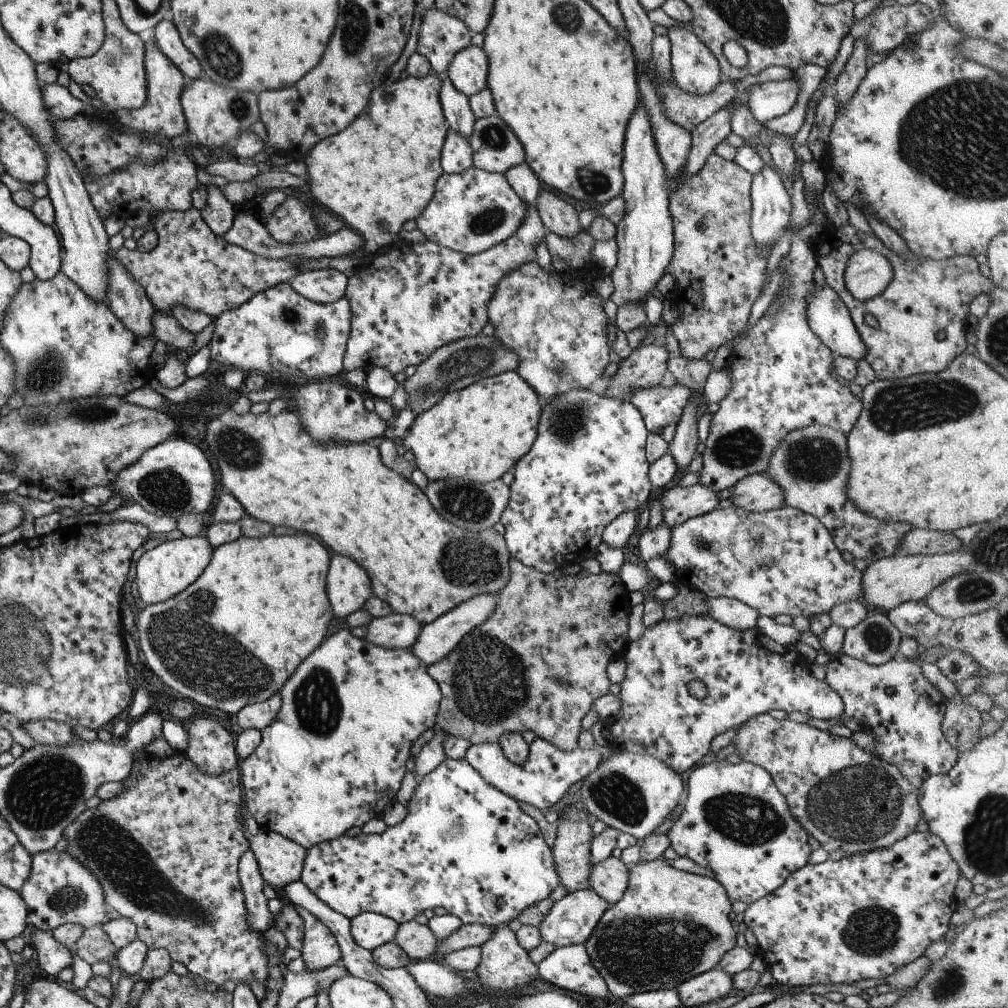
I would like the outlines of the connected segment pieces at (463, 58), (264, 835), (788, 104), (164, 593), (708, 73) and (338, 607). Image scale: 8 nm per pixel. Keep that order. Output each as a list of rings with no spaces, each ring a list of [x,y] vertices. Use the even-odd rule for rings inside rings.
[[[469,45],[451,59],[445,76],[455,90],[470,97],[486,87],[487,73],[488,62],[483,49]]]
[[[243,830],[244,838],[247,839],[248,849],[253,853],[255,862],[258,866],[259,874],[276,892],[283,890],[285,885],[290,882],[300,880],[300,872],[304,864],[306,849],[288,838],[282,837],[275,831],[260,830],[255,836],[252,836],[247,830]]]
[[[795,75],[785,80],[766,81],[760,85],[751,85],[748,88],[747,108],[753,118],[762,125],[765,121],[792,110],[799,89]]]
[[[204,535],[181,537],[156,545],[155,548],[136,554],[134,581],[139,600],[146,605],[162,603],[185,590],[201,573],[210,561],[212,546]]]
[[[675,25],[666,29],[666,36],[670,40],[672,82],[687,94],[706,96],[724,79],[718,62],[714,59],[711,51],[691,32],[690,28]]]
[[[330,556],[326,572],[326,595],[335,617],[345,618],[362,608],[372,588],[366,572],[344,556]]]

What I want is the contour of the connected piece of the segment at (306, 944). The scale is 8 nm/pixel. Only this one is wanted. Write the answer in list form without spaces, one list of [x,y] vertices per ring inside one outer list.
[[[295,907],[304,924],[300,957],[309,972],[330,967],[340,960],[340,950],[333,935],[311,913]]]

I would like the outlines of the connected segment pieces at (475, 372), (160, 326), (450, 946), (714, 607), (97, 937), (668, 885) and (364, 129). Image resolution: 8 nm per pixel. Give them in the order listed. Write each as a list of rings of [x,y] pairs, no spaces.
[[[475,335],[454,340],[434,350],[423,362],[420,362],[413,374],[405,377],[401,383],[406,394],[405,413],[415,417],[439,402],[448,392],[458,391],[478,379],[489,378],[505,371],[515,371],[518,360],[513,351],[503,350],[503,346],[492,335]]]
[[[154,310],[152,325],[154,326],[152,330],[154,338],[161,340],[163,344],[169,344],[179,350],[193,348],[196,334],[186,331],[171,315],[163,316]]]
[[[479,923],[462,924],[456,931],[453,931],[445,940],[437,941],[436,952],[433,958],[441,960],[443,956],[451,951],[465,947],[480,947],[485,941],[493,937],[494,928]]]
[[[701,596],[702,604],[706,605],[709,615],[720,623],[725,623],[729,628],[742,631],[755,625],[755,619],[759,616],[758,612],[739,602],[737,599],[725,597],[705,598]]]
[[[99,927],[85,929],[71,948],[89,966],[93,962],[113,962],[117,951]]]
[[[657,857],[648,861],[638,861],[628,869],[628,882],[621,898],[607,907],[607,910],[605,910],[602,917],[597,921],[593,932],[582,945],[585,947],[593,968],[597,970],[599,976],[605,981],[608,992],[618,999],[624,1000],[624,998],[628,997],[630,994],[653,991],[655,989],[675,990],[676,986],[680,985],[683,981],[689,980],[717,966],[721,956],[735,946],[735,922],[732,919],[730,903],[731,900],[729,896],[727,896],[725,889],[715,879],[706,877],[705,875],[696,875],[677,870],[671,865],[668,865],[666,857]]]
[[[429,74],[424,77],[414,77],[408,75],[405,79],[397,79],[391,84],[385,85],[380,82],[369,93],[369,98],[365,108],[343,129],[337,134],[328,136],[327,138],[317,141],[308,153],[301,159],[306,166],[306,182],[309,187],[311,196],[325,208],[329,208],[331,212],[335,212],[339,218],[343,218],[343,222],[355,228],[366,242],[370,251],[382,251],[388,244],[397,240],[398,232],[402,229],[402,224],[405,221],[416,219],[422,210],[427,206],[430,198],[434,193],[434,184],[439,175],[442,173],[440,167],[440,150],[448,131],[448,126],[445,122],[443,111],[439,102],[438,92],[441,86],[441,79],[438,74]]]

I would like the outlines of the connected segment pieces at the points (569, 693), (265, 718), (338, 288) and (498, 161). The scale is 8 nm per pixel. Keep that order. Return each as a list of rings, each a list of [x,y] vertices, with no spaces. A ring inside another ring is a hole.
[[[509,559],[509,578],[505,586],[497,592],[495,610],[490,617],[477,628],[474,628],[465,635],[449,654],[443,659],[427,666],[427,674],[437,683],[440,688],[440,701],[434,720],[435,725],[439,725],[447,734],[454,737],[464,738],[470,744],[482,742],[498,742],[501,735],[514,732],[521,733],[523,730],[532,730],[537,738],[546,740],[555,748],[563,752],[571,752],[577,747],[577,735],[582,729],[582,718],[592,708],[592,702],[607,694],[609,680],[605,675],[605,665],[609,660],[623,658],[625,654],[627,638],[627,617],[631,608],[628,596],[631,593],[625,588],[622,580],[617,575],[607,574],[601,571],[599,574],[581,576],[574,570],[563,575],[553,576],[553,573],[542,573],[534,568],[522,565],[517,559]]]
[[[280,695],[270,696],[267,700],[245,705],[235,714],[235,724],[245,729],[257,729],[262,731],[270,722],[278,716],[281,699]]]
[[[327,267],[293,275],[288,283],[303,298],[323,304],[335,302],[344,296],[347,279],[340,271]]]
[[[497,114],[476,118],[467,140],[472,150],[472,166],[478,169],[504,174],[507,169],[524,161],[521,143]]]

